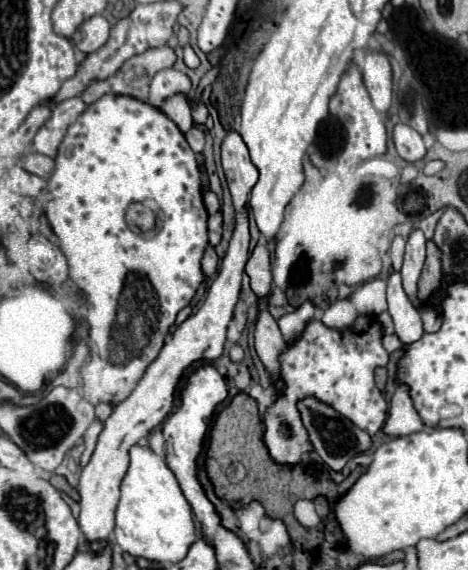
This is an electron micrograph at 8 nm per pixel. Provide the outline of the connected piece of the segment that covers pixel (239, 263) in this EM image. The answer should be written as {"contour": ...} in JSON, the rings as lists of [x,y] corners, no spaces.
{"contour":[[[230,129],[228,135],[222,141],[222,167],[226,173],[226,181],[234,199],[234,217],[236,217],[236,229],[234,235],[230,239],[226,257],[222,261],[222,267],[218,271],[218,277],[214,279],[214,283],[208,289],[208,295],[204,299],[204,305],[190,315],[180,327],[176,327],[174,335],[170,337],[170,341],[162,347],[160,355],[148,365],[148,369],[144,371],[142,379],[138,381],[136,389],[128,395],[128,399],[124,399],[122,403],[118,403],[112,411],[112,415],[104,421],[104,429],[98,437],[98,445],[96,451],[90,459],[90,463],[82,469],[80,475],[80,517],[78,517],[78,525],[82,529],[84,541],[88,543],[88,547],[98,553],[102,551],[112,533],[114,533],[114,513],[116,513],[116,505],[118,505],[118,497],[120,497],[120,481],[128,469],[128,449],[138,443],[142,437],[148,435],[150,429],[154,429],[172,409],[174,405],[174,391],[176,391],[176,383],[180,381],[184,369],[188,365],[192,365],[194,361],[206,359],[206,361],[214,361],[222,355],[224,351],[224,343],[226,343],[226,329],[228,323],[232,321],[232,311],[234,305],[240,297],[240,287],[242,287],[242,275],[244,275],[244,263],[248,263],[248,255],[250,255],[250,229],[248,229],[248,195],[252,193],[252,187],[256,185],[258,179],[258,171],[256,165],[252,163],[250,155],[248,155],[248,147],[244,143],[244,139],[240,139],[240,133],[236,129]]]}

